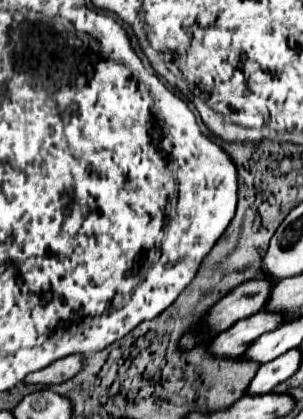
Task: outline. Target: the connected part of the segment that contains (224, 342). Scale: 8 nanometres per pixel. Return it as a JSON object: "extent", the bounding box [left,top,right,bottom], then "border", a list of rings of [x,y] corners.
{"extent":[211,310,283,356],"border":[[[261,310],[259,314],[253,314],[249,318],[243,318],[235,322],[229,330],[221,332],[211,346],[219,350],[219,356],[243,356],[247,348],[265,332],[271,332],[283,324],[281,312],[267,312]]]}

